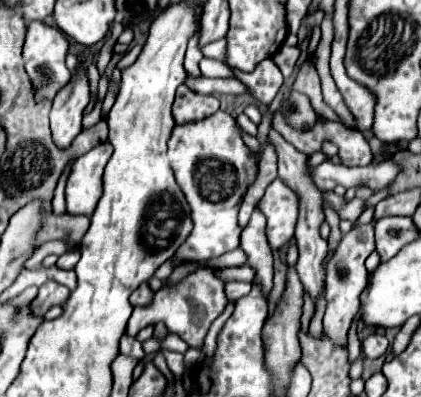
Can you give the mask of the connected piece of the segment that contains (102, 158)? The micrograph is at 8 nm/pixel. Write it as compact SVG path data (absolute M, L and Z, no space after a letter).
M110 142L98 144L72 164L66 180L66 210L70 214L90 216L94 212L92 208L102 196L102 172L112 154L108 144Z

